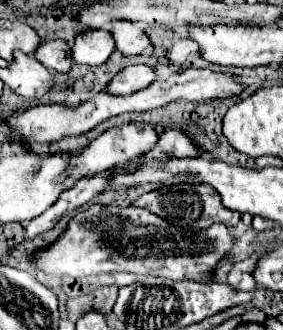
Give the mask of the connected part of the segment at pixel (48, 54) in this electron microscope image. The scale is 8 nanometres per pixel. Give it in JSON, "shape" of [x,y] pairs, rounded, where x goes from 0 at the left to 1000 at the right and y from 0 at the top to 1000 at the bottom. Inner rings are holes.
{"shape":[[[155,124],[127,148],[120,173],[177,215],[205,215],[205,221],[240,221],[261,191],[247,136],[233,124]]]}

